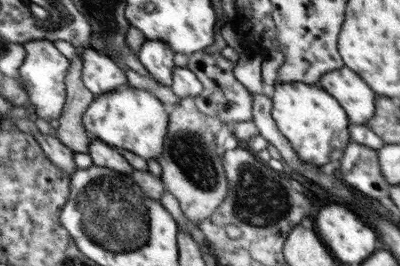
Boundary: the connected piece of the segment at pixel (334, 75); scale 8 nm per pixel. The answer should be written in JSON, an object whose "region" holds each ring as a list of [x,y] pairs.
{"region":[[[349,68],[332,70],[320,77],[319,86],[327,91],[348,113],[350,124],[367,125],[375,116],[375,94]]]}

